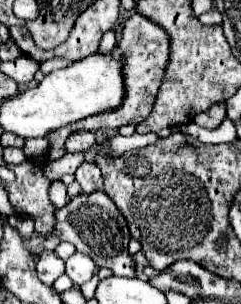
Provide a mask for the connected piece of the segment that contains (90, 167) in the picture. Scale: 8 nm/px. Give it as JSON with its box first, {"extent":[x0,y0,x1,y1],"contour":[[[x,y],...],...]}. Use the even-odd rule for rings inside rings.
{"extent":[76,163,104,193],"contour":[[[82,163],[78,169],[76,169],[76,181],[80,183],[82,191],[84,193],[94,193],[94,191],[100,191],[102,189],[102,183],[104,183],[104,177],[100,173],[100,169],[94,165],[94,163]]]}

